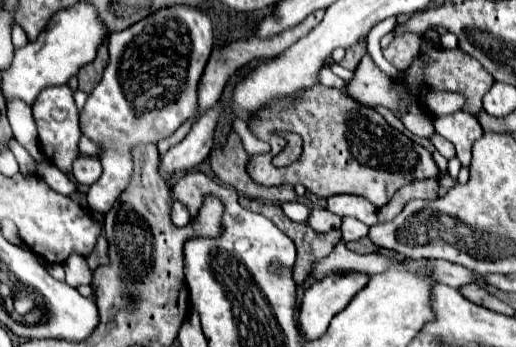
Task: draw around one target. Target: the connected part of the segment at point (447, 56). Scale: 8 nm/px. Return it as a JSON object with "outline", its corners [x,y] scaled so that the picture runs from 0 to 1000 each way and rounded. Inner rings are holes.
{"outline":[[[851,141],[851,147],[839,147],[835,159],[835,182],[828,187],[824,199],[824,239],[835,251],[835,256],[859,256],[859,262],[893,262],[901,280],[905,280],[905,297],[901,297],[901,320],[921,331],[924,320],[932,320],[932,280],[948,262],[952,239],[955,239],[955,222],[932,193],[932,182],[924,182],[917,164],[909,164],[905,153],[897,153],[893,141]]]}

